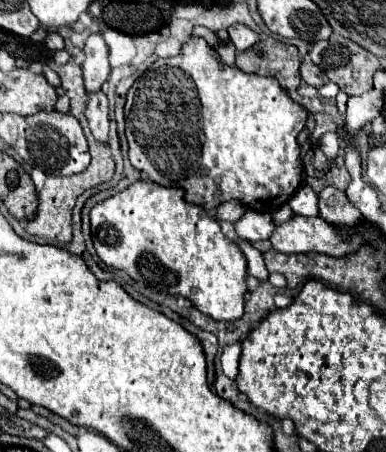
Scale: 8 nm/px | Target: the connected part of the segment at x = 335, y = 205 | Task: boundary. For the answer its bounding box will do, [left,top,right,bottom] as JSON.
[318,187,362,227]

